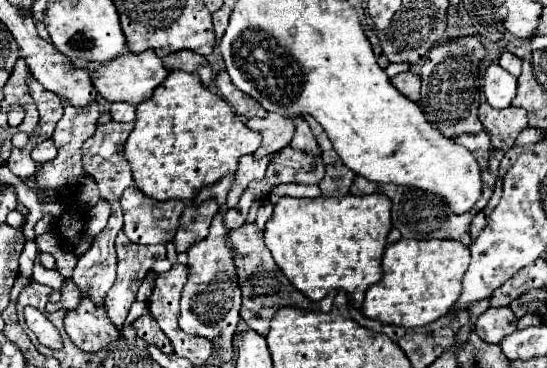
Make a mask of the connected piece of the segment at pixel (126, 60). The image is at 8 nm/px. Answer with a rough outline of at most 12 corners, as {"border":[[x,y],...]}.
{"border":[[153,50],[91,72],[107,102],[147,100],[169,72]]}

